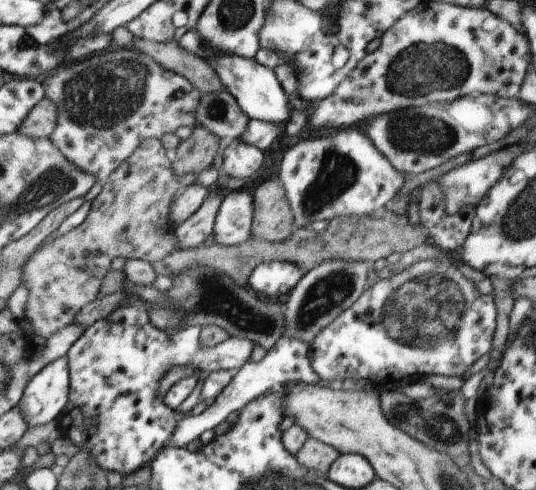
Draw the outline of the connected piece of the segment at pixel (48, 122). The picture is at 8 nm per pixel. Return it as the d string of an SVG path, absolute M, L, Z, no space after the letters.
M44 98L30 112L19 132L39 139L48 138L53 134L55 124L57 124L57 108L49 98Z

